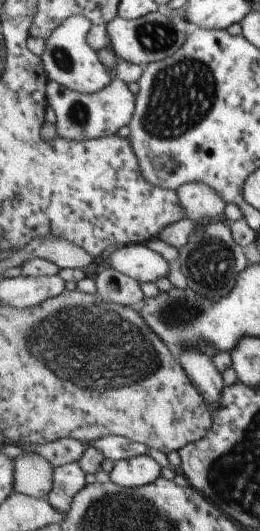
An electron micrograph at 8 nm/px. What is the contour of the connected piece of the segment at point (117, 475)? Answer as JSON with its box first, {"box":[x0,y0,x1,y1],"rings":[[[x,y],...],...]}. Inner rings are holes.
{"box":[110,455,160,488],"rings":[[[148,455],[133,456],[115,463],[110,480],[126,488],[152,484],[160,478],[160,464]]]}

